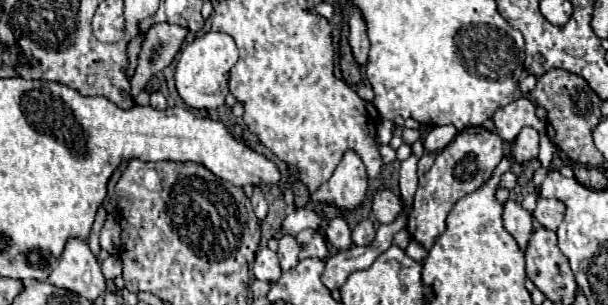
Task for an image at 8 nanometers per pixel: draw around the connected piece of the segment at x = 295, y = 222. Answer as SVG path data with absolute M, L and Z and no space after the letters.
M302 207L302 209L296 209L292 211L286 219L284 219L284 225L282 225L282 231L276 233L276 239L282 237L282 233L290 233L290 235L296 235L304 229L320 229L324 227L326 221L320 213L316 213L314 209L308 209L308 207Z

